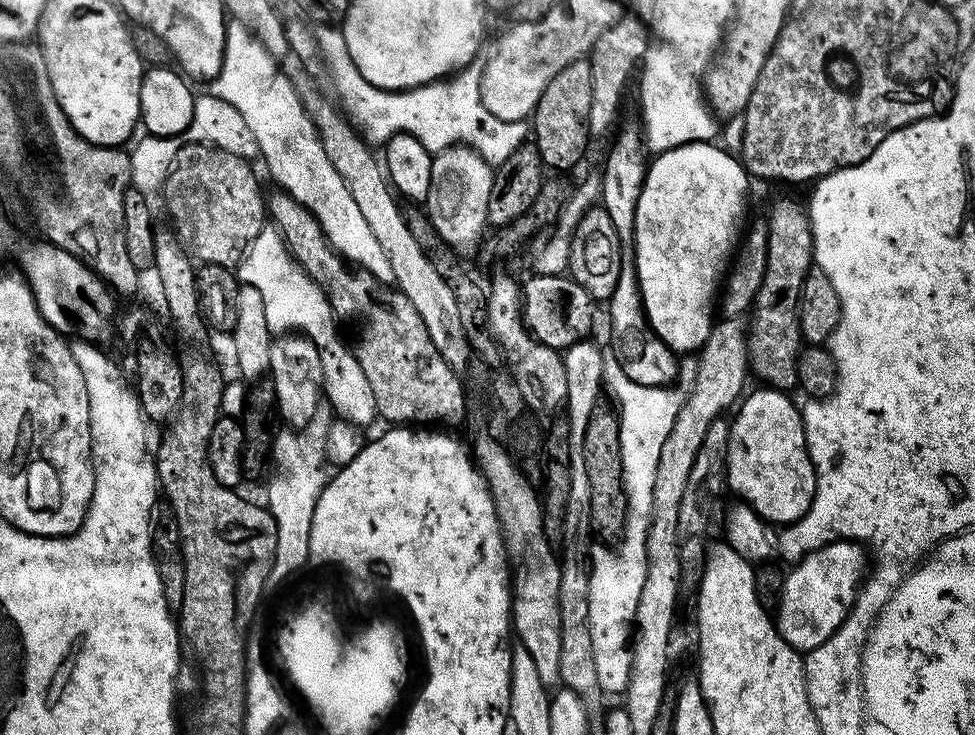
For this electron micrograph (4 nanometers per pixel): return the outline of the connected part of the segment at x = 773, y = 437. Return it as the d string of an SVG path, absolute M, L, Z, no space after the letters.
M764 391L768 392L748 392L739 405L736 421L731 421L726 484L767 523L787 526L801 520L812 505L816 493L816 466L808 453L804 417L798 404L796 408L787 391Z

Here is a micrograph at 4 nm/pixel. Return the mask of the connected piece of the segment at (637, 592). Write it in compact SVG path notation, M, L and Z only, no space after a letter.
M624 375L617 377L621 392L630 400L624 412L628 418L624 419L618 432L618 443L621 456L623 458L624 483L628 494L628 521L624 523L624 534L619 537L618 550L600 549L595 560L590 564L590 638L594 647L594 658L597 663L598 682L603 693L618 694L625 693L630 678L633 647L632 647L632 625L636 619L637 608L642 604L642 592L646 584L646 578L650 576L650 555L646 550L647 532L650 526L650 517L652 515L652 492L654 492L654 480L656 479L656 469L662 445L669 438L670 430L674 426L675 419L679 410L682 409L684 401L687 398L687 391L682 387L649 385L636 383L633 380L625 378Z

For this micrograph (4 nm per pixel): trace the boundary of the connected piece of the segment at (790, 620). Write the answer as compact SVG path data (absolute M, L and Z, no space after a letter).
M833 540L809 552L793 568L780 588L780 609L774 612L774 623L782 639L797 652L807 654L842 626L866 576L866 548L854 540Z

